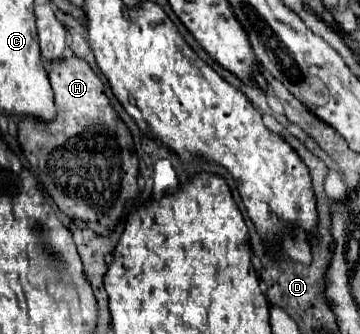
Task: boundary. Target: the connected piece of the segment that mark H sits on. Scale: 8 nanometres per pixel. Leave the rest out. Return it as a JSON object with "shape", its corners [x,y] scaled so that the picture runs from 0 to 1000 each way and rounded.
{"shape":[[[208,165],[169,177],[131,201],[147,272],[153,272],[153,314],[158,314],[158,356],[147,368],[103,368],[86,350],[58,350],[53,362],[53,428],[64,458],[108,530],[164,632],[192,650],[225,686],[253,686],[258,698],[297,710],[325,668],[342,656],[342,632],[358,596],[386,590],[386,476],[369,440],[364,398],[353,374],[325,350],[314,332],[286,243],[264,225],[264,213]]]}

